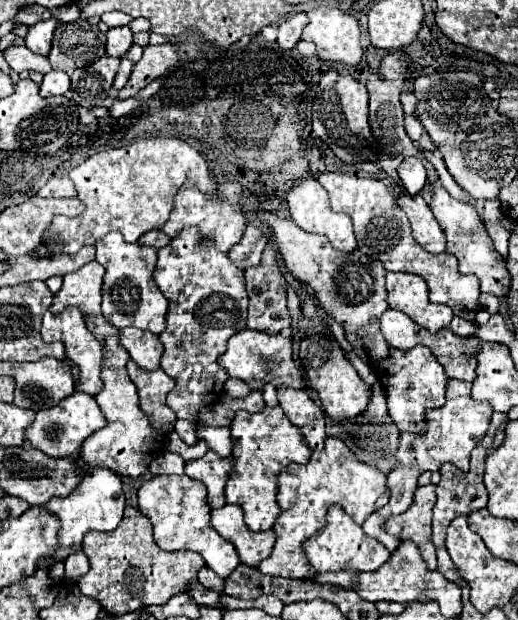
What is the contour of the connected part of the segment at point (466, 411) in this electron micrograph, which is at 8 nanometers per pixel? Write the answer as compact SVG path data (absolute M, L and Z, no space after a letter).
M449 379L447 383L447 403L439 409L427 409L425 413L425 431L421 435L415 433L399 433L399 449L395 453L395 467L387 473L387 487L391 489L391 499L385 507L377 509L375 513L369 515L369 519L363 523L363 531L377 541L381 541L391 553L401 545L401 539L389 535L383 525L387 517L403 513L417 489L417 477L423 471L437 471L443 463L453 463L461 471L469 469L469 455L471 451L481 443L483 435L489 429L493 409L487 403L475 403L471 399L471 383L459 381L459 379Z

